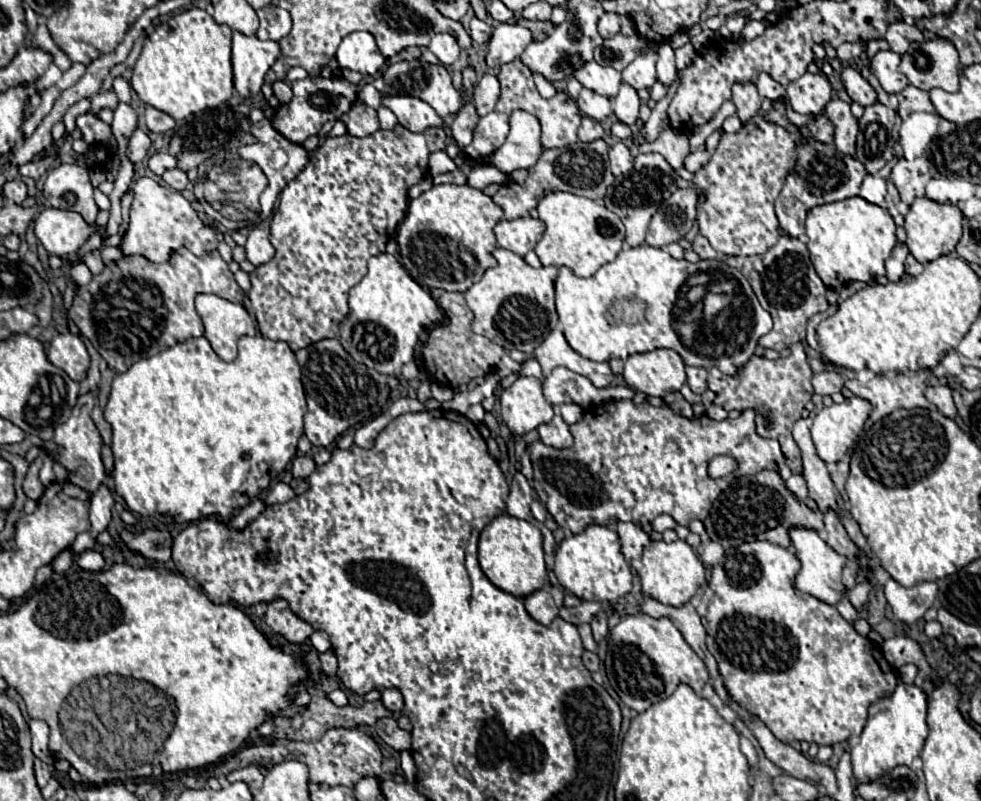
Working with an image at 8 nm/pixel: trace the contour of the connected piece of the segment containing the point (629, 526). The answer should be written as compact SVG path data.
M619 522L617 524L617 534L621 538L621 548L623 548L623 554L625 554L627 560L641 558L641 552L645 548L645 544L651 542L649 534L645 534L633 522Z

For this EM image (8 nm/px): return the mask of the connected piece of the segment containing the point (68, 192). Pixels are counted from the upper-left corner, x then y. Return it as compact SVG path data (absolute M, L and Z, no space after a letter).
M61 164L49 172L43 184L43 196L53 208L75 210L87 222L95 222L99 208L93 200L89 170L79 164Z

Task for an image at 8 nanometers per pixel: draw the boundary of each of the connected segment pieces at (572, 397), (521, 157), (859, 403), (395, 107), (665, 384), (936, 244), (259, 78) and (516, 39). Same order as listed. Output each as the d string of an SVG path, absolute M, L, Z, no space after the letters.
M555 368L543 380L543 396L549 404L579 404L581 408L604 406L621 399L633 399L636 392L627 386L595 388L585 376L567 368Z
M513 110L509 126L511 130L505 144L491 156L491 164L503 174L531 168L543 154L541 124L533 114L527 114L525 110Z
M859 396L845 398L839 404L833 402L831 406L825 406L823 410L819 410L815 414L813 426L811 426L811 436L813 436L813 442L815 442L819 458L823 462L839 462L845 456L845 452L853 446L853 442L857 440L857 436L863 430L863 424L869 418L871 410L873 410L871 402L867 402L867 400L859 398Z
M385 96L383 104L397 116L399 124L411 132L423 132L431 126L443 126L437 112L423 100L411 96Z
M659 348L629 356L623 376L633 390L665 398L685 384L685 364L675 350Z
M915 198L909 212L905 214L905 232L907 232L907 248L909 252L921 262L931 262L943 254L949 254L955 250L959 238L961 238L961 222L963 214L957 206L951 204L939 204L929 198Z
M233 32L233 86L243 98L253 98L261 92L265 82L265 72L279 58L279 44L273 40L259 40L257 36L245 36Z
M503 22L493 28L493 36L487 44L487 66L499 68L501 64L517 60L523 50L533 42L531 32L519 24Z

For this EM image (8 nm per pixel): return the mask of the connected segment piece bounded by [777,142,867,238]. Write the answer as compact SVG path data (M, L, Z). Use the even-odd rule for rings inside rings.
M805 142L797 146L797 166L787 176L787 182L783 186L783 192L777 198L777 218L785 234L789 236L801 236L805 232L805 212L819 204L829 204L837 200L845 200L859 194L859 186L863 178L867 176L865 166L851 158L843 156L835 150L835 146L827 146L821 142Z

